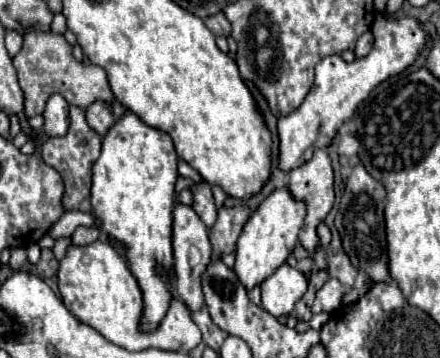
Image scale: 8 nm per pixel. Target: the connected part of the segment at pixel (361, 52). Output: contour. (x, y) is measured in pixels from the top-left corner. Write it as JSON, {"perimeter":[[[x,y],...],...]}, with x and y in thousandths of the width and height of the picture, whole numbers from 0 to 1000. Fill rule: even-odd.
{"perimeter":[[[834,87],[834,92],[825,92],[825,98],[816,103],[816,115],[811,115],[807,159],[811,159],[811,165],[830,159],[830,154],[843,142],[843,131],[848,131],[848,98],[843,98],[843,87]]]}

